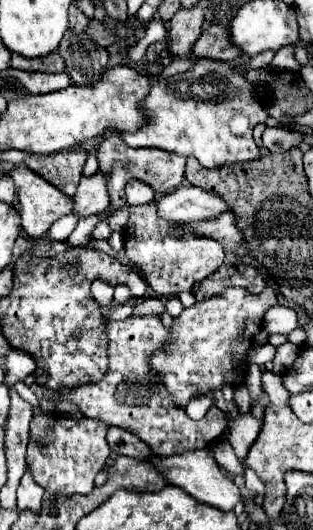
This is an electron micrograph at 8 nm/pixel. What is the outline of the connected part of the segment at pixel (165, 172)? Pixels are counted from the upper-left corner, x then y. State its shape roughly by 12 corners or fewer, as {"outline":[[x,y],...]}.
{"outline":[[119,134],[97,148],[111,202],[123,206],[123,188],[143,180],[159,196],[183,182],[185,158],[131,148]]}

